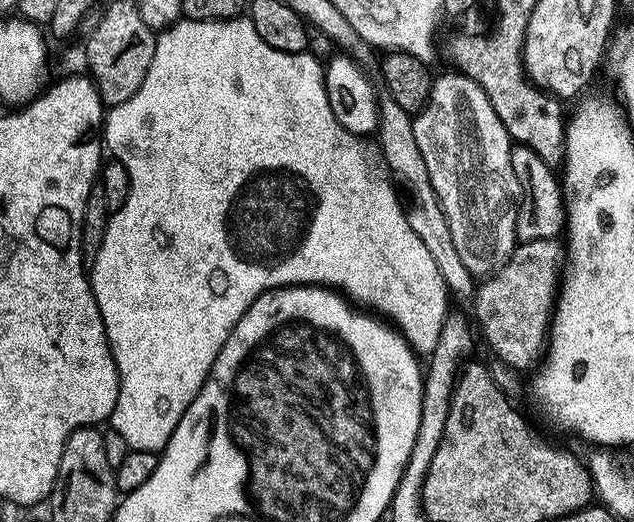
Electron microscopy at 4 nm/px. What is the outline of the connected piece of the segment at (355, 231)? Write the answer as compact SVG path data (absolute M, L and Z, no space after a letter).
M183 19L158 37L156 59L152 59L152 71L148 71L144 87L140 87L140 91L136 91L136 95L132 95L128 103L113 106L105 114L105 152L113 160L128 167L132 191L128 195L128 203L124 203L124 207L111 216L108 235L104 235L104 247L100 247L100 255L92 267L92 284L96 303L100 307L100 315L106 324L110 346L118 364L118 374L122 376L122 390L112 418L112 429L113 432L124 435L124 443L128 443L132 451L161 454L165 450L176 427L180 427L188 407L192 407L192 403L206 386L206 380L220 351L224 351L224 343L228 343L228 335L232 335L232 331L238 326L240 319L244 319L252 303L256 303L256 299L273 289L333 289L349 298L355 306L377 311L387 322L393 323L398 332L409 341L415 353L433 354L436 343L440 343L446 314L452 309L449 299L446 298L447 278L442 277L431 252L424 247L424 243L409 225L407 210L402 201L398 202L398 189L382 169L383 174L378 170L373 155L366 150L367 142L349 133L336 119L332 103L328 99L323 62L320 63L310 56L309 52L285 53L268 47L268 43L260 39L260 34L249 19Z

